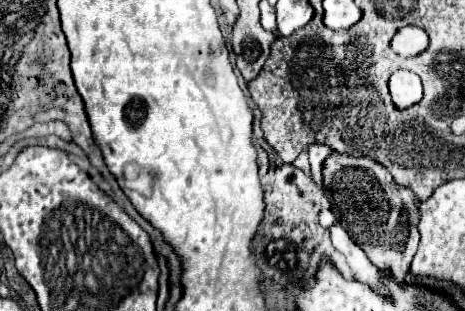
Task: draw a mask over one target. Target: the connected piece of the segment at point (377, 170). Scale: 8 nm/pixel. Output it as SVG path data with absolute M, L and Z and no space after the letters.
M329 154L323 166L323 184L331 198L331 212L347 230L351 240L375 262L379 270L391 272L399 286L405 286L411 260L419 244L419 200L411 190L395 186L389 170L373 158Z

